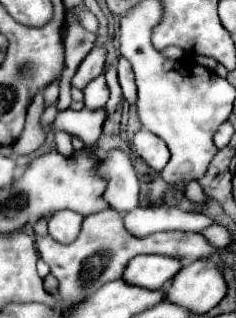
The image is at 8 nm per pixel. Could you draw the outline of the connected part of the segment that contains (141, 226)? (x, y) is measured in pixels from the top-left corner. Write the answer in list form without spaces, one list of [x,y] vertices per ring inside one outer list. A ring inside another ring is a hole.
[[[147,206],[147,208],[135,208],[123,216],[125,228],[145,238],[153,232],[163,230],[183,230],[183,232],[203,232],[205,228],[213,226],[213,220],[199,212],[181,212],[179,208],[169,206]]]

